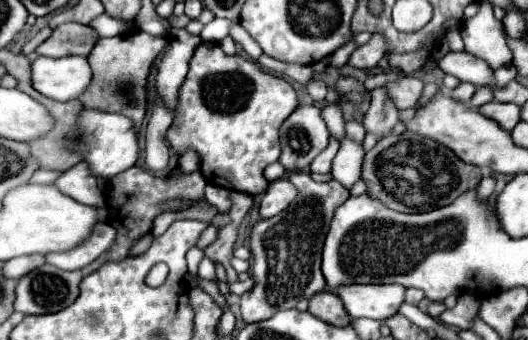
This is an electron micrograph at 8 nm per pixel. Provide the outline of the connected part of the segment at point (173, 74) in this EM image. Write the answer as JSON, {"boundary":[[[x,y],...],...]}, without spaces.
{"boundary":[[[171,29],[169,37],[171,37],[169,39],[171,47],[169,47],[169,51],[165,53],[165,57],[159,65],[157,89],[161,93],[161,99],[163,99],[165,107],[175,117],[179,89],[181,89],[181,83],[187,75],[189,59],[193,57],[195,47],[201,43],[201,37],[189,35],[185,29]]]}

